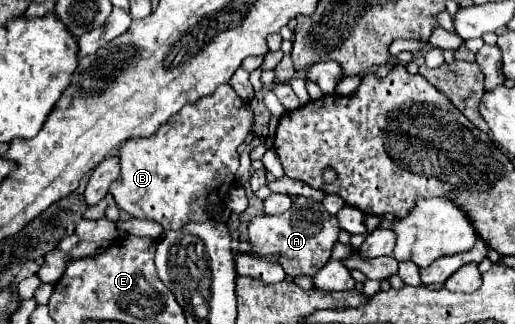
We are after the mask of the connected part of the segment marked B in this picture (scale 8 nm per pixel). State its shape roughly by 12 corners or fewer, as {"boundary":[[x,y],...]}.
{"boundary":[[229,84],[129,138],[109,186],[129,216],[211,218],[251,104]]}

